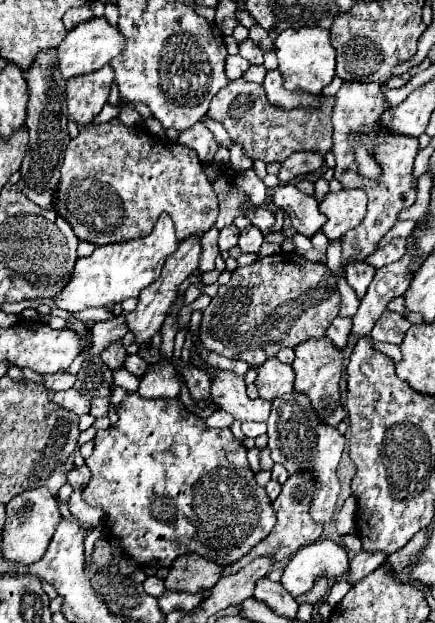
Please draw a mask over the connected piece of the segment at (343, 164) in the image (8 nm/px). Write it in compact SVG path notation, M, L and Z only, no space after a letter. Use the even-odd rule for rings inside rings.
M344 83L342 89L336 93L336 107L332 111L332 123L334 123L334 157L336 157L336 169L334 177L342 183L344 189L364 189L368 193L368 213L364 221L348 231L342 237L342 263L340 273L344 273L344 267L350 261L366 259L372 251L376 251L378 241L394 227L398 213L404 207L410 207L416 201L416 187L412 177L412 165L414 157L418 153L418 139L416 137L404 137L394 131L388 131L384 127L378 127L380 115L390 109L384 93L380 91L378 83ZM352 141L358 141L366 145L368 153L376 159L382 173L378 179L366 179L358 175L358 163L354 157Z

